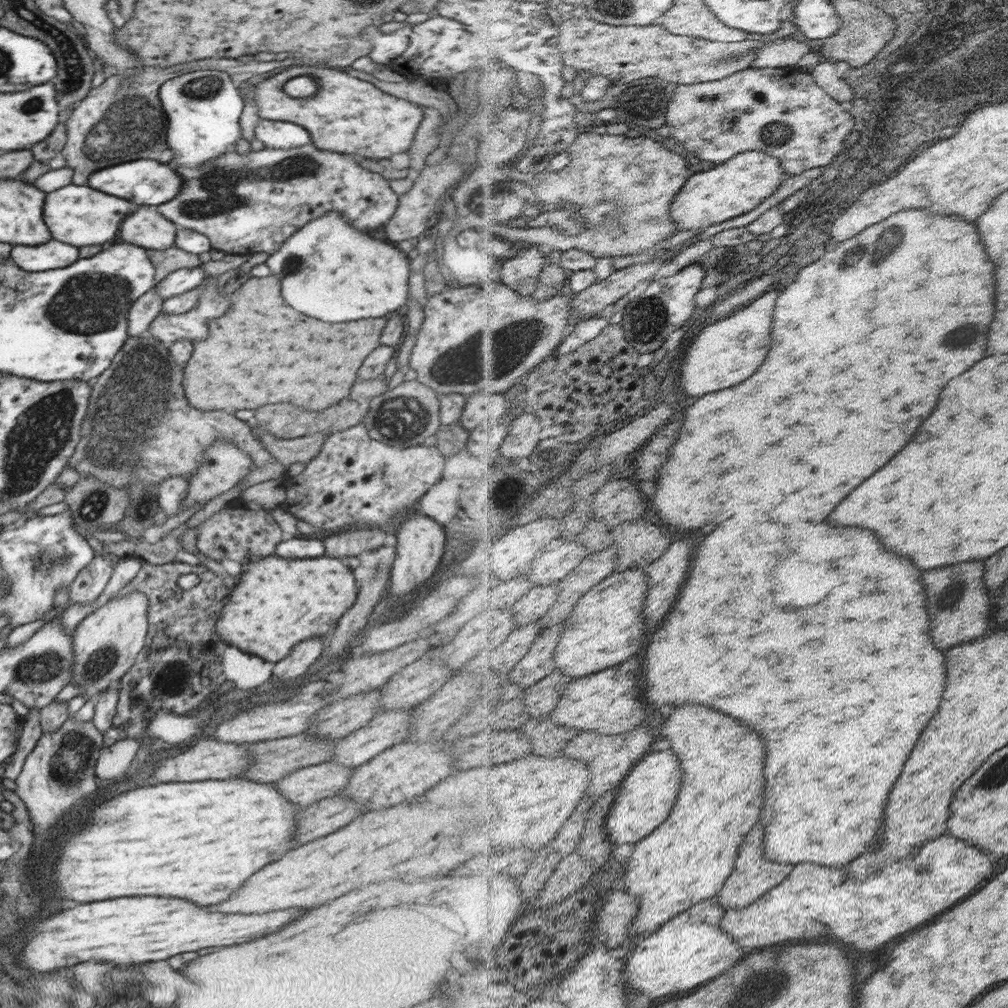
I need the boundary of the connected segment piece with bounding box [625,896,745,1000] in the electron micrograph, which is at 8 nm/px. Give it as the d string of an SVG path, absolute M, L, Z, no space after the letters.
M715 896L679 914L650 939L639 941L626 962L627 986L658 1000L677 992L694 990L735 967L745 950L722 928L727 912L721 897Z

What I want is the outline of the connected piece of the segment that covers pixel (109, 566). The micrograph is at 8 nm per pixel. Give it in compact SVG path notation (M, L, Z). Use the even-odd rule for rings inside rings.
M103 551L106 552L106 557L96 555L69 585L69 600L72 600L73 604L92 602L109 583L114 572L114 563L111 561L111 553Z

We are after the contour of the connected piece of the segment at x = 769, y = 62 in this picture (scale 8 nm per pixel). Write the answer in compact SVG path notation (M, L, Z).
M775 39L759 50L759 58L756 59L755 66L758 68L794 66L813 50L809 42L806 44L794 39Z

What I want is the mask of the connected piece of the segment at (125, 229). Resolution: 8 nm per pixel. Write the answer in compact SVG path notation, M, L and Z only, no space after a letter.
M150 205L138 206L120 226L120 236L126 243L145 249L167 249L175 244L179 227L166 220Z

